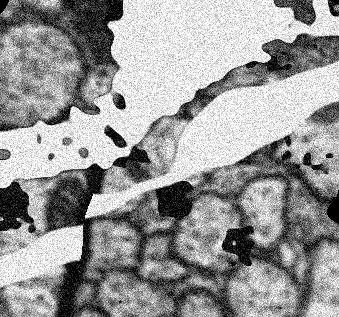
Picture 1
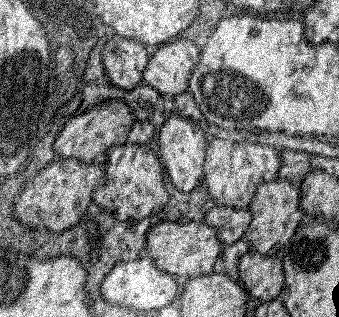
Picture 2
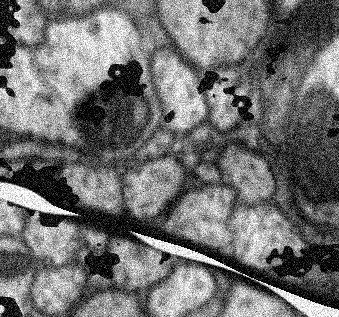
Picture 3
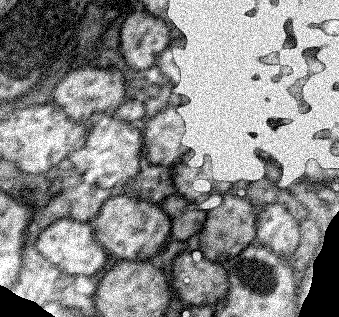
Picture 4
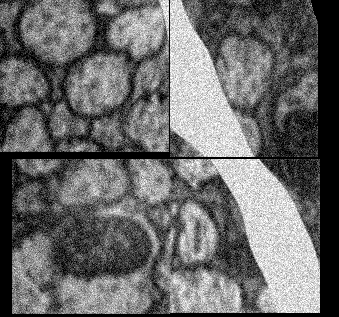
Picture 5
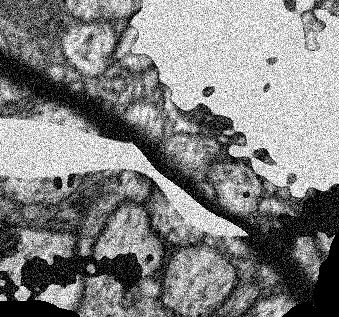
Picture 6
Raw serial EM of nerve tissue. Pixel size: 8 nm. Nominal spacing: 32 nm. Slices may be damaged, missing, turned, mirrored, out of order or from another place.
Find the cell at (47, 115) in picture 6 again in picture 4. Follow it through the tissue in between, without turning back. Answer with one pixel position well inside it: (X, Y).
(39, 137)

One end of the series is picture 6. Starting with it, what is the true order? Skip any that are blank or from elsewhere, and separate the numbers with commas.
6, 5, 4, 1, 3, 2

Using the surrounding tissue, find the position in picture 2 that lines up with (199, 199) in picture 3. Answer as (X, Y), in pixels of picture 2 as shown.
(142, 161)

